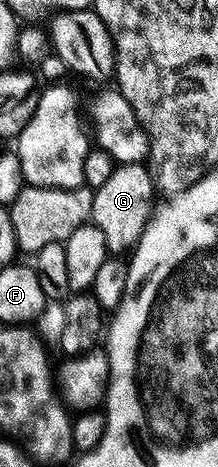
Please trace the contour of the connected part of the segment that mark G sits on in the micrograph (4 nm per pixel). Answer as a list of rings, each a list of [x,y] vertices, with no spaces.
[[[143,162],[138,164],[116,163],[113,174],[109,174],[109,178],[101,187],[94,189],[94,194],[90,223],[96,224],[101,232],[105,234],[108,253],[115,254],[115,252],[123,251],[126,253],[128,250],[134,249],[135,245],[139,243],[145,226],[150,222],[151,213],[157,203],[157,189],[151,181],[150,167]]]

